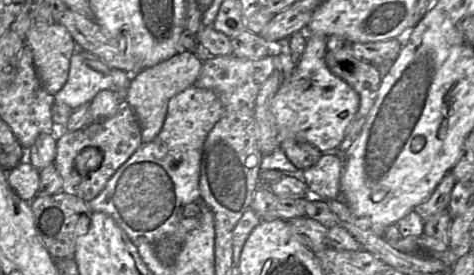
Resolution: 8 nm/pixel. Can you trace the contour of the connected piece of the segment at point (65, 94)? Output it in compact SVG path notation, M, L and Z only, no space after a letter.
M77 49L73 54L68 79L54 95L54 103L65 104L73 111L89 103L102 90L118 93L113 77L89 67L80 52Z

